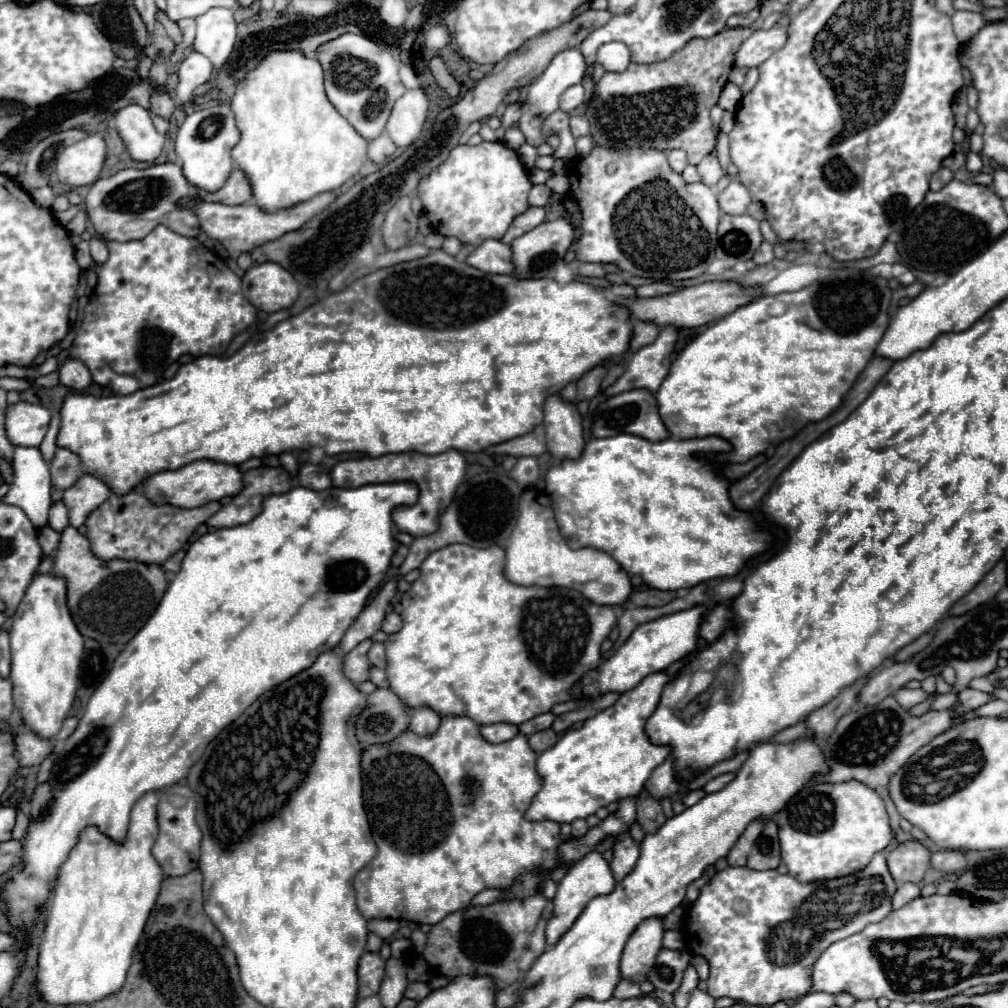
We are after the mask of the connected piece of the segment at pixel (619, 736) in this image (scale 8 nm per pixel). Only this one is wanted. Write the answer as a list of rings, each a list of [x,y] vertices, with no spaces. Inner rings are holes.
[[[650,673],[630,691],[624,691],[618,701],[594,717],[586,719],[580,729],[566,731],[560,741],[538,757],[536,771],[542,777],[542,787],[526,811],[528,821],[552,819],[556,823],[572,823],[594,815],[600,807],[614,801],[636,797],[646,779],[670,753],[668,745],[654,745],[646,735],[646,719],[654,713],[664,685],[670,681],[666,673]]]

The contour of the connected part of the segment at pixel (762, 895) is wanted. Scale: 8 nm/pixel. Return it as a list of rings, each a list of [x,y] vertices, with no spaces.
[[[876,853],[870,865],[856,875],[814,883],[800,883],[792,875],[780,875],[778,871],[726,867],[700,889],[700,897],[692,903],[688,913],[684,939],[690,953],[708,959],[708,993],[714,999],[730,997],[762,1007],[778,1001],[796,1001],[812,989],[812,967],[820,953],[834,941],[862,931],[868,923],[882,921],[892,911],[894,893],[896,881],[888,873],[884,853]]]

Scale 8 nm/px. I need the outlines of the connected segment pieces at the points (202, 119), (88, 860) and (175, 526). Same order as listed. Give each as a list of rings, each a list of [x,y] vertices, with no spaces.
[[[218,103],[212,107],[194,109],[178,129],[176,135],[176,155],[182,163],[186,179],[200,187],[202,191],[218,191],[234,169],[232,149],[240,141],[240,131],[236,129],[236,119],[228,103]]]
[[[152,791],[136,801],[132,807],[128,837],[124,841],[112,841],[110,837],[104,837],[100,829],[92,829],[92,825],[84,829],[84,833],[80,833],[80,841],[68,855],[68,861],[60,865],[52,899],[48,903],[44,939],[40,941],[38,949],[36,987],[40,989],[46,1003],[92,1003],[116,993],[124,985],[128,965],[132,963],[132,953],[142,937],[144,925],[152,911],[152,905],[156,903],[162,883],[162,869],[152,857],[152,845],[158,837],[158,799],[160,793]]]
[[[130,491],[126,495],[112,495],[88,515],[86,537],[90,539],[92,553],[104,561],[136,559],[142,563],[162,565],[170,555],[180,551],[188,543],[194,529],[206,523],[206,519],[210,519],[218,509],[218,501],[210,501],[196,509],[180,509],[172,505],[156,507],[142,493]]]

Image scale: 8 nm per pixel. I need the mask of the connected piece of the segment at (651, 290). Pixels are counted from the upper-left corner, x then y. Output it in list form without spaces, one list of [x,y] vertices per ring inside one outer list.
[[[650,283],[650,285],[642,285],[636,289],[638,291],[638,297],[646,299],[646,297],[660,297],[660,295],[668,295],[672,291],[680,291],[678,287],[674,285],[668,285],[668,283]]]

